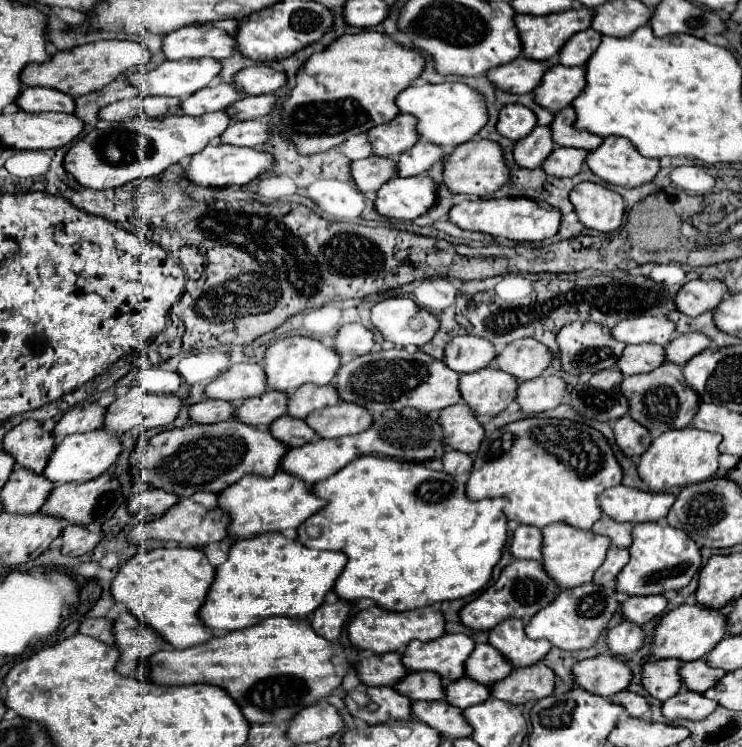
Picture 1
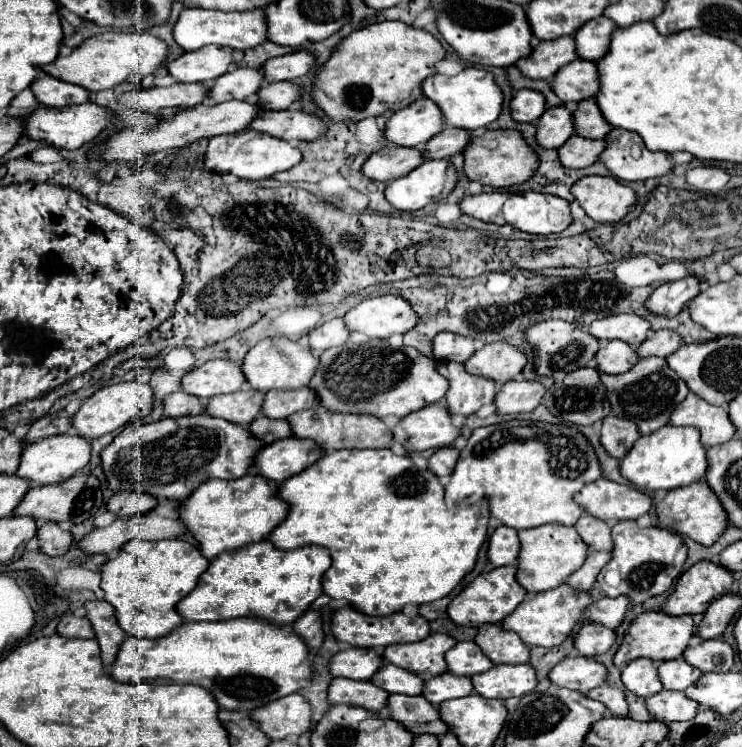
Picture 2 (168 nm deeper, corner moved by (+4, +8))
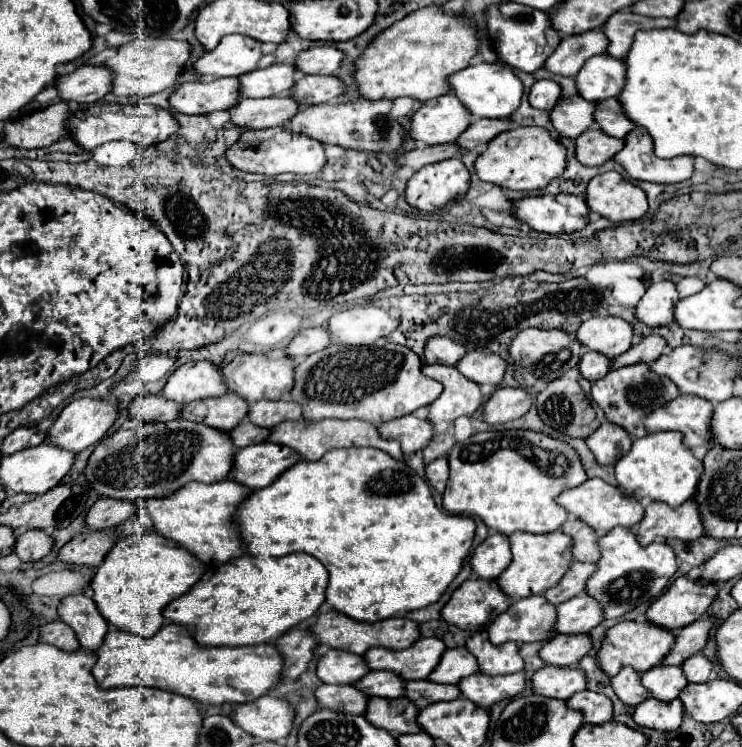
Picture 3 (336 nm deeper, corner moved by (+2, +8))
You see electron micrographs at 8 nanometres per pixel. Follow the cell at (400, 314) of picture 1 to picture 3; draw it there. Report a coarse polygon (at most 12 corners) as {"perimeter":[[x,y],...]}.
{"perimeter":[[365,305],[335,313],[327,331],[341,345],[371,345],[397,325]]}

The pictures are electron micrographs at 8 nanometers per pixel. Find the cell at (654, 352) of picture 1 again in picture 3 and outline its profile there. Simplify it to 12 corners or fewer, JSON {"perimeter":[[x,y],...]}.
{"perimeter":[[585,351],[577,369],[587,381],[605,375],[609,359]]}

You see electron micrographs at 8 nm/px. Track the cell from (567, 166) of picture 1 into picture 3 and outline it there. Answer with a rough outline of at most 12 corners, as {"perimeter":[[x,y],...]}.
{"perimeter":[[601,129],[577,137],[577,159],[603,165],[625,147],[625,139]]}

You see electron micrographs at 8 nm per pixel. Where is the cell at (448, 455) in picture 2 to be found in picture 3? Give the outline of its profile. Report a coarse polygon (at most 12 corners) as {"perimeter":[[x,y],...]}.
{"perimeter":[[447,457],[425,467],[429,485],[443,493],[449,479]]}

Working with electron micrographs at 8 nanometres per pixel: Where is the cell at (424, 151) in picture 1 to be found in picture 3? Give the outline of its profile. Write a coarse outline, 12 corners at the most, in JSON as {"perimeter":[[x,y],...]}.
{"perimeter":[[475,119],[457,139],[463,149],[489,143],[515,127],[509,119]]}

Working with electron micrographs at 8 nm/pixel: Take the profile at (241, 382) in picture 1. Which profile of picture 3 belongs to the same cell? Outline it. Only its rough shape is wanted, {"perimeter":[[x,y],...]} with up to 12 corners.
{"perimeter":[[185,363],[169,375],[161,397],[179,405],[227,393],[221,369]]}

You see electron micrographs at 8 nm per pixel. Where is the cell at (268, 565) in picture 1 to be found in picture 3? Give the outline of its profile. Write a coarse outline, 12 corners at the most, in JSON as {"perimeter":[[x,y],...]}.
{"perimeter":[[307,553],[207,571],[163,617],[201,647],[271,643],[317,613]]}

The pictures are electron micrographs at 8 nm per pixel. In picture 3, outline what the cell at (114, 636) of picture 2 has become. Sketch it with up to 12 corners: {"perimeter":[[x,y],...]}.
{"perimeter":[[83,593],[61,599],[59,619],[87,651],[99,649],[109,625]]}

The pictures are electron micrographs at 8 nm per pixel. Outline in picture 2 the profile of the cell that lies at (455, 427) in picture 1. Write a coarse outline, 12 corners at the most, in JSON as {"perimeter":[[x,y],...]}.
{"perimeter":[[443,405],[393,427],[405,451],[449,447],[461,435]]}

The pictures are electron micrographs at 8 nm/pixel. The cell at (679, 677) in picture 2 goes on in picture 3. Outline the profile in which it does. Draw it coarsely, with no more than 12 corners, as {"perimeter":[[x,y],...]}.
{"perimeter":[[657,665],[641,685],[659,701],[673,701],[687,685],[681,667]]}

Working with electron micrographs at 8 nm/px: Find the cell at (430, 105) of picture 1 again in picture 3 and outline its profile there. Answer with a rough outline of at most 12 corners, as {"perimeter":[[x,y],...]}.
{"perimeter":[[477,63],[449,77],[473,117],[505,119],[523,83],[505,63]]}

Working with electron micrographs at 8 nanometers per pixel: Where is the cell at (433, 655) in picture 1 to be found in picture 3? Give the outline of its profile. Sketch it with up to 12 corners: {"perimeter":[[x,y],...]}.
{"perimeter":[[421,637],[403,651],[373,647],[371,671],[403,681],[427,679],[445,643]]}

